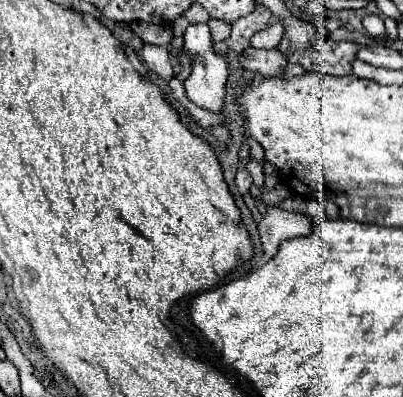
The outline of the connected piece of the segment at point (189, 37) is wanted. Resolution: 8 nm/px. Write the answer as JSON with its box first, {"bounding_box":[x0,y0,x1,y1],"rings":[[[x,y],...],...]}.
{"bounding_box":[183,23,229,113],"rings":[[[207,23],[189,25],[183,37],[185,37],[183,49],[193,57],[193,71],[183,83],[185,91],[187,91],[187,97],[201,109],[207,109],[207,111],[213,111],[213,113],[221,113],[223,111],[225,83],[227,83],[227,77],[229,77],[229,69],[227,69],[225,59],[211,49],[213,41],[211,41],[211,33],[209,33]]]}

